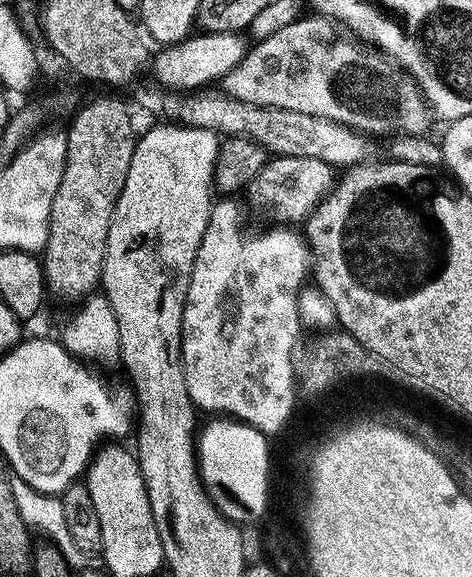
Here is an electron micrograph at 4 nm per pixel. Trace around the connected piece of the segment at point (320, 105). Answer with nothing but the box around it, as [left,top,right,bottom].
[224,16,427,134]

